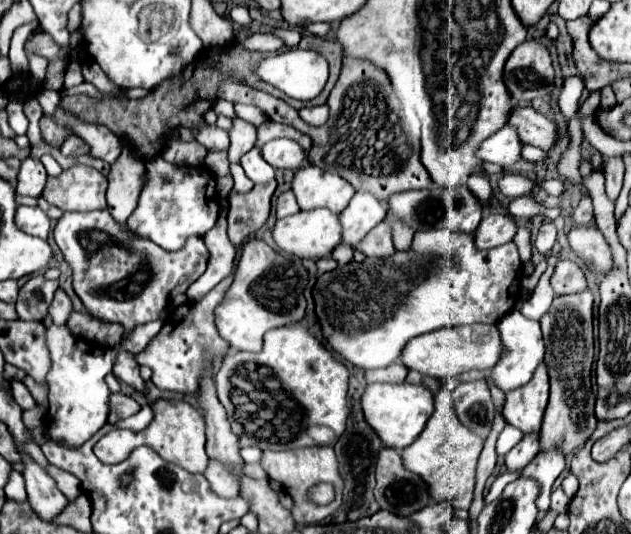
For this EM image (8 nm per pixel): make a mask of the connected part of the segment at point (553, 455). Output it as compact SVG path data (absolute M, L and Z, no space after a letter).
M547 450L535 456L535 460L531 460L531 464L527 464L519 478L531 478L539 484L539 496L537 496L537 510L547 512L549 508L549 494L551 494L551 486L557 480L557 476L563 472L565 468L565 456L559 450Z

